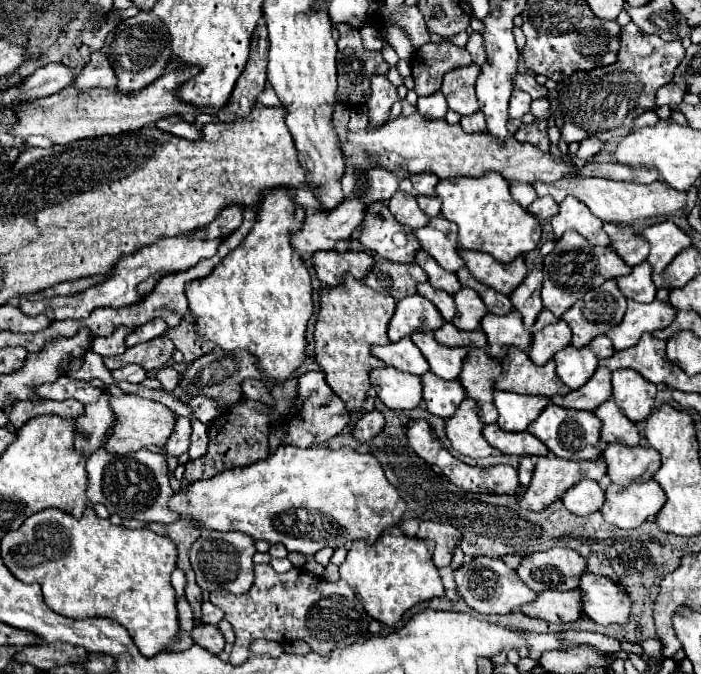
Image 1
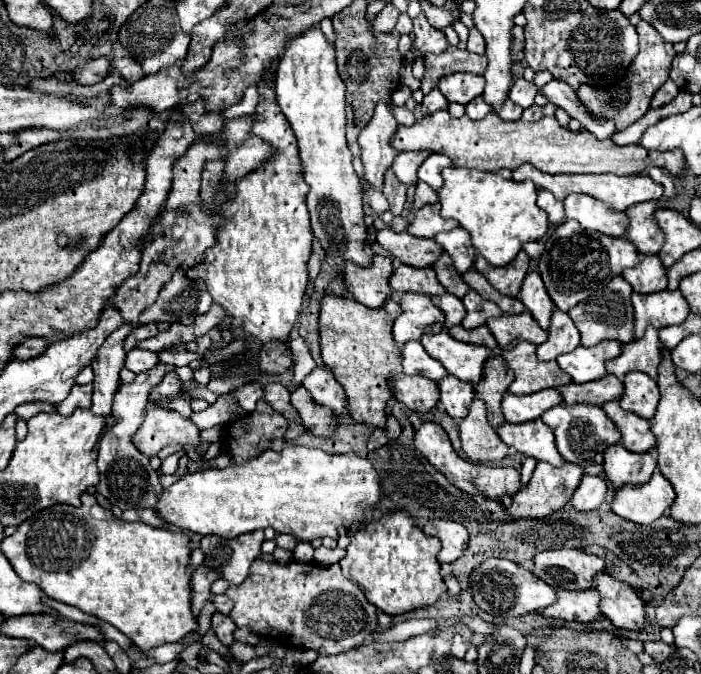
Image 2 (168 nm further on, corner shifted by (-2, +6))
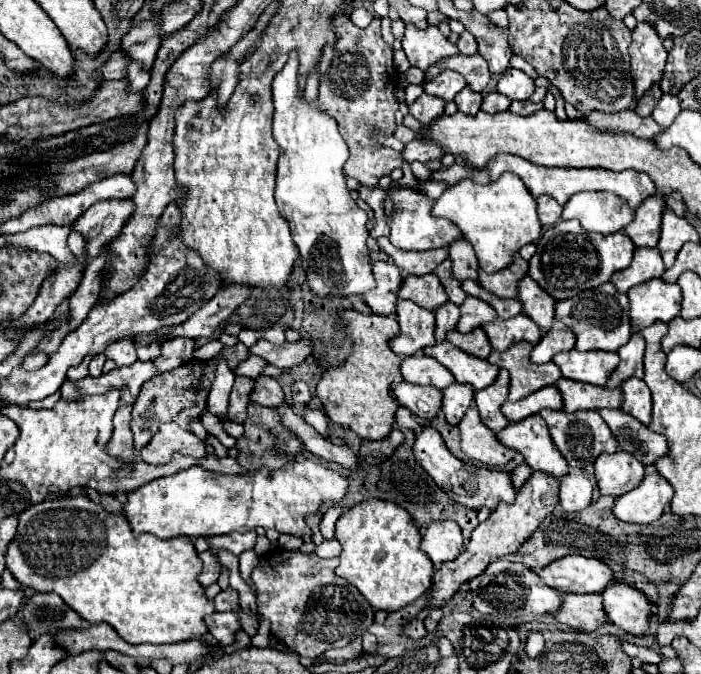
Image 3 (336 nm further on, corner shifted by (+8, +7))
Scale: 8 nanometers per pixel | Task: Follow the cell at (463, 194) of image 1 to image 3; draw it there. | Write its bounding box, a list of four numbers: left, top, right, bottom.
[431,172,541,272]

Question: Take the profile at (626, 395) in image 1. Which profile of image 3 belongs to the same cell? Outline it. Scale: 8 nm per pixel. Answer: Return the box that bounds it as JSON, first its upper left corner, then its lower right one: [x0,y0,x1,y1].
[621,378,651,424]

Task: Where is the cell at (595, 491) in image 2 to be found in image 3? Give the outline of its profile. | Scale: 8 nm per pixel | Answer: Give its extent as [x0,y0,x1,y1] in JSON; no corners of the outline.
[559,474,593,512]

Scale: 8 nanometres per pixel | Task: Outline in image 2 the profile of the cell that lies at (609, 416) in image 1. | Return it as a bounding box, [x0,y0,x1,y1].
[603,401,657,453]

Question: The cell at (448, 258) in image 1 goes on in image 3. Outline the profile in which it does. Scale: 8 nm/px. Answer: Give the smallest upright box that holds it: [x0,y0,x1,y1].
[447,238,479,280]

